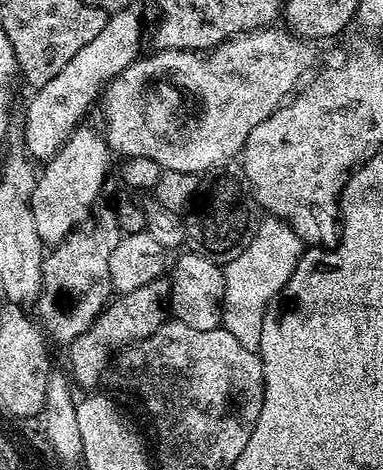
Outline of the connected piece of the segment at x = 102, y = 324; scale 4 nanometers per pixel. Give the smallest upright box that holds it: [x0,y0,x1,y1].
[69,276,171,391]

